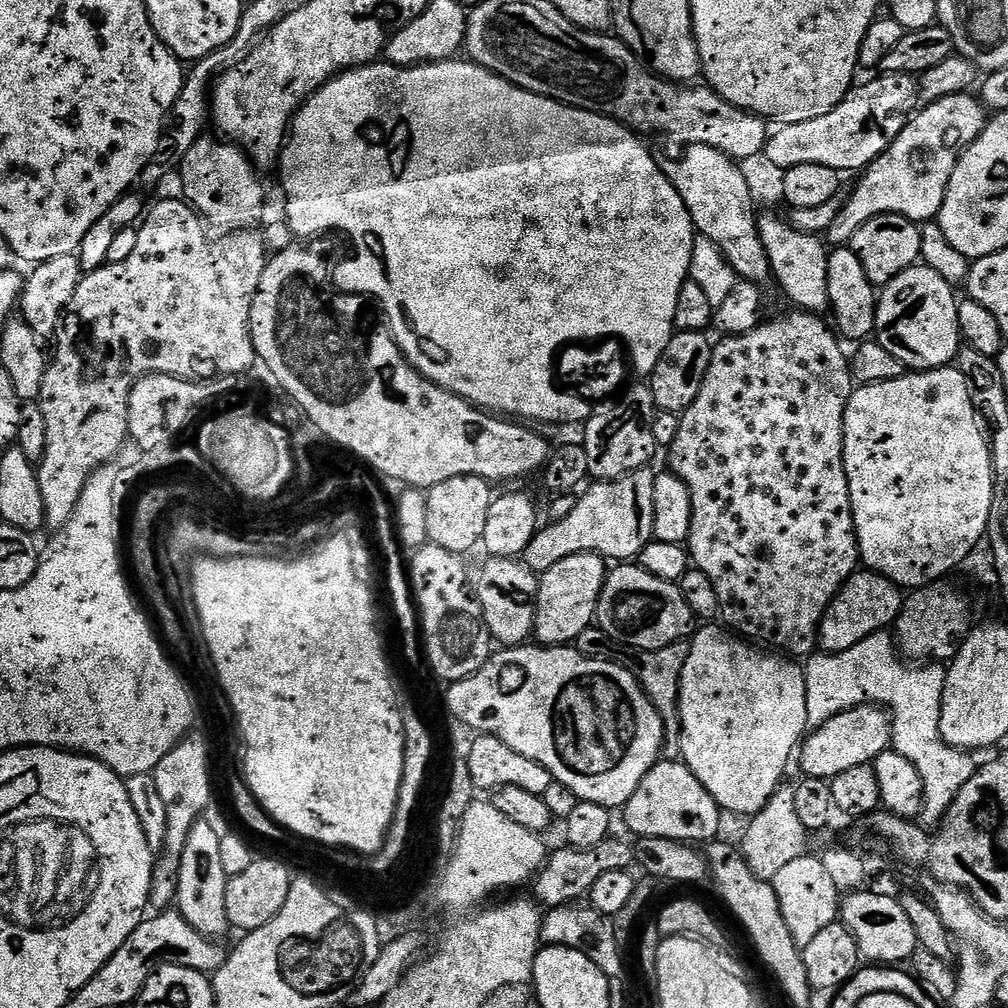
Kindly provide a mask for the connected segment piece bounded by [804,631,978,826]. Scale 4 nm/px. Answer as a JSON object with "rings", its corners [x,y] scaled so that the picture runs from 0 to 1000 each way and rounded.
{"rings":[[[880,626],[869,627],[851,637],[851,641],[843,641],[843,645],[838,647],[826,647],[817,654],[821,655],[807,654],[806,663],[798,663],[803,719],[818,718],[823,710],[830,710],[840,702],[852,702],[854,698],[880,704],[885,712],[883,742],[899,752],[915,773],[916,816],[932,818],[950,784],[962,776],[970,761],[969,755],[964,755],[959,745],[943,742],[933,730],[933,697],[937,688],[938,664],[929,657],[913,661],[917,663],[904,663],[896,659],[891,640]]]}

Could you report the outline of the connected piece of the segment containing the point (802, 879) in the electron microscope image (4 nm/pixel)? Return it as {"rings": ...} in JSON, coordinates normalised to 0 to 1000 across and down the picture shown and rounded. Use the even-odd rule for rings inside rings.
{"rings":[[[789,848],[783,858],[772,863],[766,878],[781,922],[794,941],[800,940],[813,923],[830,914],[833,907],[833,884],[820,866],[814,850]]]}

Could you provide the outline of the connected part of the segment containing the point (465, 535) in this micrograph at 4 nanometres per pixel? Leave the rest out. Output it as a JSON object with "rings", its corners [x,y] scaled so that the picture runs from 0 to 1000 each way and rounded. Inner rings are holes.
{"rings":[[[473,472],[458,474],[442,474],[442,478],[435,478],[423,488],[423,526],[426,537],[438,546],[446,546],[453,550],[461,550],[467,544],[475,545],[478,530],[482,526],[482,510],[486,506],[486,498],[490,494],[489,481]]]}

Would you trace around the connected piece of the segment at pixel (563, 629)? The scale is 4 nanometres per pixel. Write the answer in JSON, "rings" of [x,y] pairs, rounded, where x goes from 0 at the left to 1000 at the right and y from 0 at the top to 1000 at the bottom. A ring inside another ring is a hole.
{"rings":[[[578,548],[565,550],[565,554],[558,554],[558,558],[539,567],[535,572],[531,634],[540,641],[563,641],[577,625],[588,622],[593,593],[604,566],[604,561],[594,548]]]}

